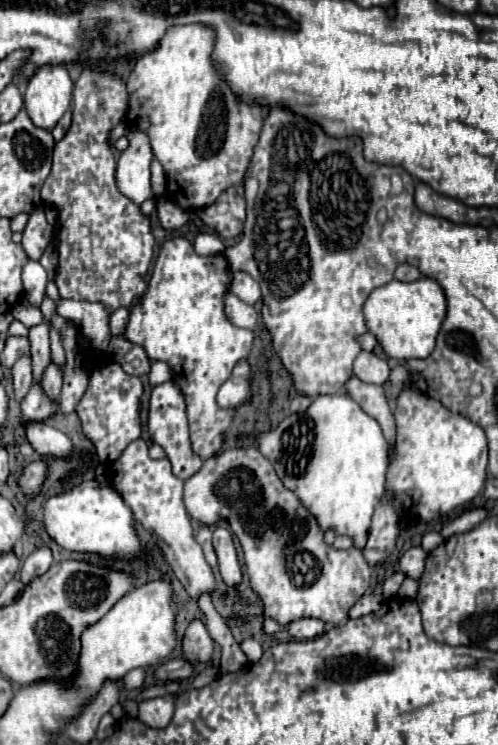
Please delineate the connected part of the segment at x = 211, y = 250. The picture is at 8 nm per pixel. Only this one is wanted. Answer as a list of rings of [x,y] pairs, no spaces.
[[[208,232],[198,234],[198,238],[194,242],[194,248],[200,256],[212,256],[212,254],[222,254],[224,252],[224,244],[222,244],[220,236],[208,234]]]

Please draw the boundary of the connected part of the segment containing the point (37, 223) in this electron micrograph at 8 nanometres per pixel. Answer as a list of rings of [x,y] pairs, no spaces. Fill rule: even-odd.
[[[38,206],[30,214],[30,220],[28,220],[28,224],[26,224],[24,232],[22,232],[22,248],[26,250],[28,258],[38,260],[44,254],[44,250],[46,250],[50,238],[52,238],[52,232],[54,230],[46,222],[46,216],[44,216],[42,206]]]

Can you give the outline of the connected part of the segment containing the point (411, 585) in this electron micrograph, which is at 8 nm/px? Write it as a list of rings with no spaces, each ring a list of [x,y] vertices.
[[[404,578],[404,582],[400,584],[400,590],[396,594],[396,598],[414,598],[416,596],[416,590],[418,590],[418,580],[412,580],[412,578]]]

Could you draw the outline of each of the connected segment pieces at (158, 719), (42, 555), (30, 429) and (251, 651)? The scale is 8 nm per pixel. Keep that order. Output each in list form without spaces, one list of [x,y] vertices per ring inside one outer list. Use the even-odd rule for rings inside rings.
[[[172,694],[148,698],[138,704],[138,718],[146,726],[152,726],[152,728],[168,726],[168,722],[172,720],[172,714],[174,714],[174,696]]]
[[[42,546],[42,548],[36,548],[22,564],[22,570],[20,570],[20,580],[24,584],[28,584],[30,580],[42,576],[50,566],[52,566],[54,558],[52,558],[52,550],[48,546]]]
[[[26,420],[20,424],[24,428],[28,442],[40,456],[44,456],[44,458],[64,458],[64,456],[68,458],[70,456],[72,442],[60,430],[44,424],[44,422],[36,422],[36,420]]]
[[[253,638],[244,640],[240,647],[242,651],[246,654],[248,662],[250,664],[257,662],[263,655],[263,648],[259,642]]]

